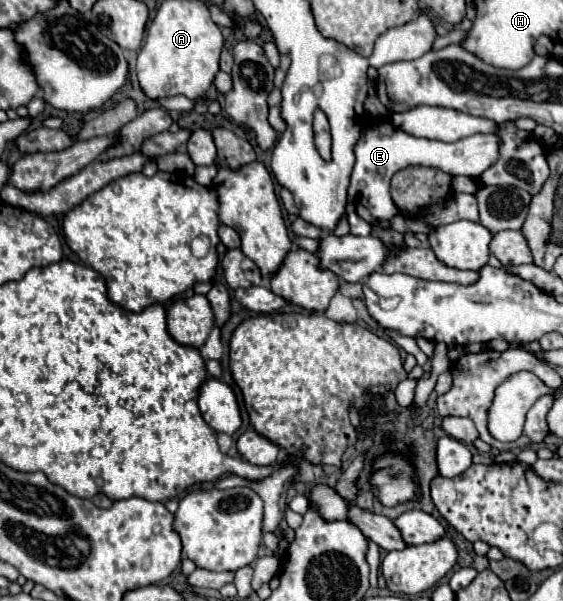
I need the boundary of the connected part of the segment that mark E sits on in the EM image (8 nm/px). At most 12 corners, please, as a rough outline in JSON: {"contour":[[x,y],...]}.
{"contour":[[381,119],[355,145],[349,201],[377,219],[399,213],[389,181],[405,167],[479,179],[497,135],[455,143],[413,137]]}

